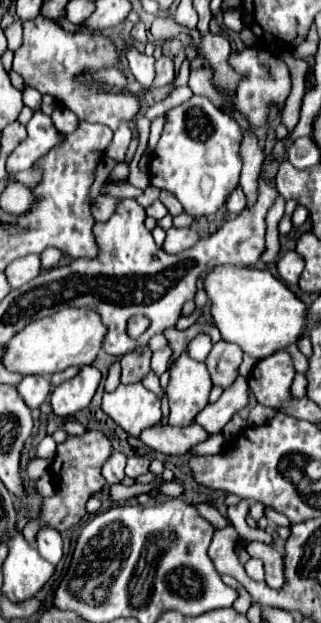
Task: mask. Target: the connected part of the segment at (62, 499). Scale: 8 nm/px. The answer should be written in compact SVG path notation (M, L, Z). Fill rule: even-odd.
M87 430L83 436L69 436L65 442L61 442L57 446L57 454L51 464L51 474L57 484L55 494L51 498L43 500L41 514L37 518L31 518L27 522L27 526L23 528L25 540L29 544L35 544L37 534L45 528L51 528L51 530L57 530L59 534L63 534L65 530L71 530L75 524L81 524L81 520L87 514L87 510L85 510L87 500L107 486L107 482L101 474L101 468L109 460L111 454L113 454L113 444L99 430Z

